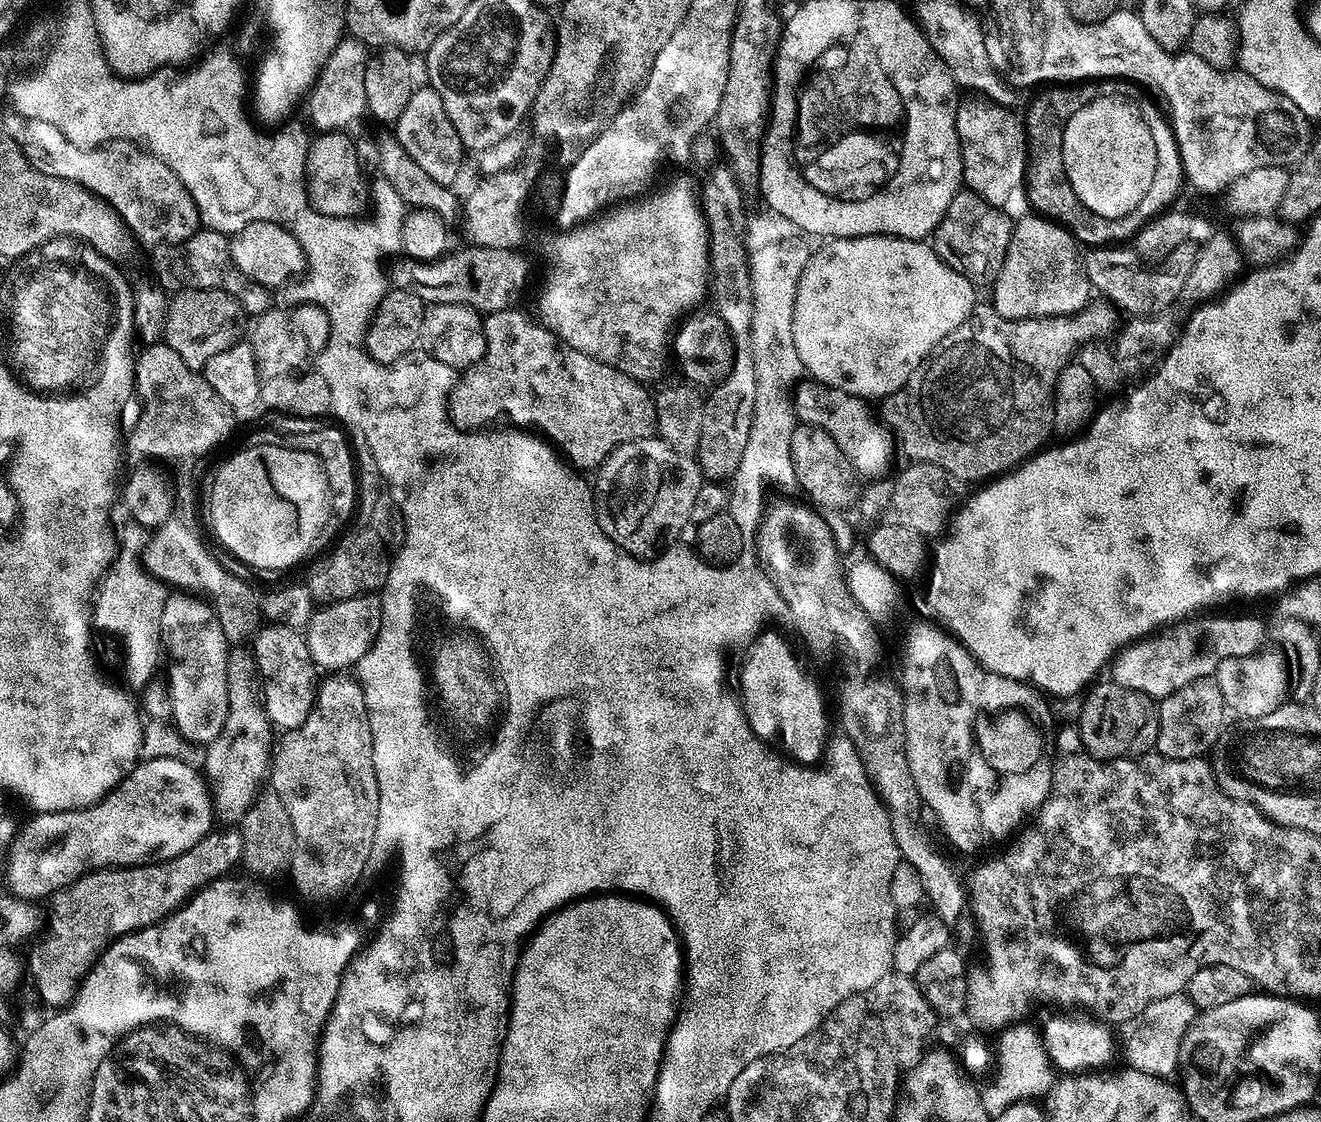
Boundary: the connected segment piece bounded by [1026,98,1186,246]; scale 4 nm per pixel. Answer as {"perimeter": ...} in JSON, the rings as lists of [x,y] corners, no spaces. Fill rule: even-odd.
{"perimeter":[[[1147,98],[1141,99],[1138,104],[1142,122],[1150,126],[1150,135],[1154,137],[1156,165],[1154,166],[1154,178],[1149,188],[1146,189],[1146,195],[1142,198],[1142,202],[1138,202],[1138,206],[1134,206],[1134,210],[1130,210],[1130,214],[1122,218],[1104,220],[1102,214],[1094,214],[1081,202],[1078,194],[1074,194],[1062,158],[1062,138],[1064,136],[1026,136],[1028,150],[1026,192],[1028,188],[1028,200],[1032,203],[1031,211],[1065,228],[1076,242],[1081,245],[1088,244],[1084,246],[1120,246],[1125,242],[1135,241],[1137,234],[1155,216],[1169,211],[1175,205],[1172,203],[1179,198],[1180,187],[1185,187],[1186,184],[1180,147],[1172,132],[1169,117],[1165,113],[1164,116],[1160,113],[1161,105],[1157,104]]]}

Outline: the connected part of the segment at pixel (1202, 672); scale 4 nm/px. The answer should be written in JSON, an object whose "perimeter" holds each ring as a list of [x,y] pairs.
{"perimeter":[[[1220,614],[1190,618],[1165,634],[1128,645],[1112,662],[1111,679],[1118,686],[1140,692],[1143,696],[1163,698],[1196,680],[1209,679],[1226,658],[1254,656],[1265,647],[1264,639],[1270,636],[1270,632],[1269,629],[1268,632],[1264,629],[1264,624],[1258,617],[1216,615]]]}

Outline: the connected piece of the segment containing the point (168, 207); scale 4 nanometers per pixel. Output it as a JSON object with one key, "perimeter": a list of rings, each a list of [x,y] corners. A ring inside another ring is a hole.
{"perimeter":[[[8,110],[2,116],[6,134],[18,142],[22,154],[42,174],[57,176],[77,184],[98,199],[109,204],[141,245],[177,244],[201,231],[196,203],[182,186],[178,174],[152,152],[131,140],[108,140],[95,148],[79,148],[58,126],[42,122],[42,118],[26,118],[20,112]]]}

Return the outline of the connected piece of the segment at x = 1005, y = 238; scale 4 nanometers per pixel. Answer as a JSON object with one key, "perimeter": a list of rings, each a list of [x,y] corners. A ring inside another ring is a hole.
{"perimeter":[[[961,190],[950,206],[946,206],[946,214],[932,231],[930,243],[946,266],[958,270],[958,274],[965,276],[974,286],[991,285],[1002,270],[1014,225],[1013,217],[1006,213],[987,204],[977,192]]]}

